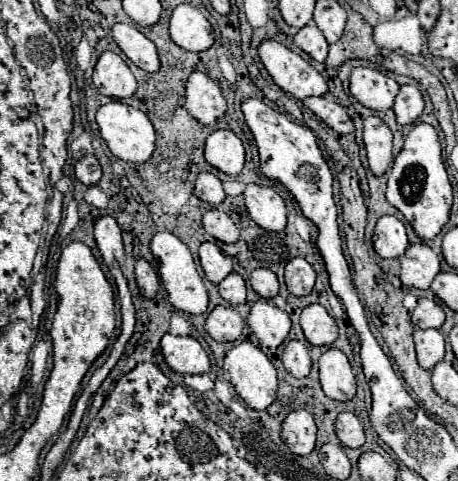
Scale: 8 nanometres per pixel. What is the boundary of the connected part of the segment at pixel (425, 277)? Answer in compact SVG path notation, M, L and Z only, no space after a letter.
M427 243L409 245L401 259L401 283L405 287L427 289L439 273L439 259Z

